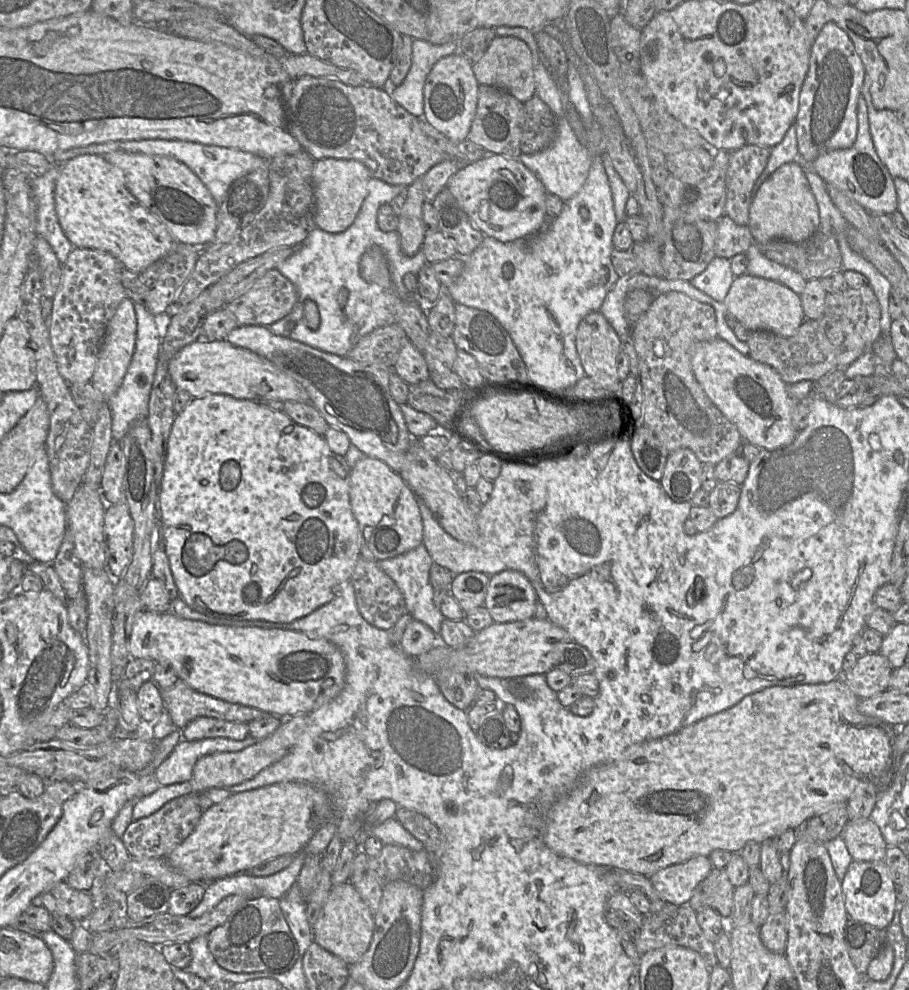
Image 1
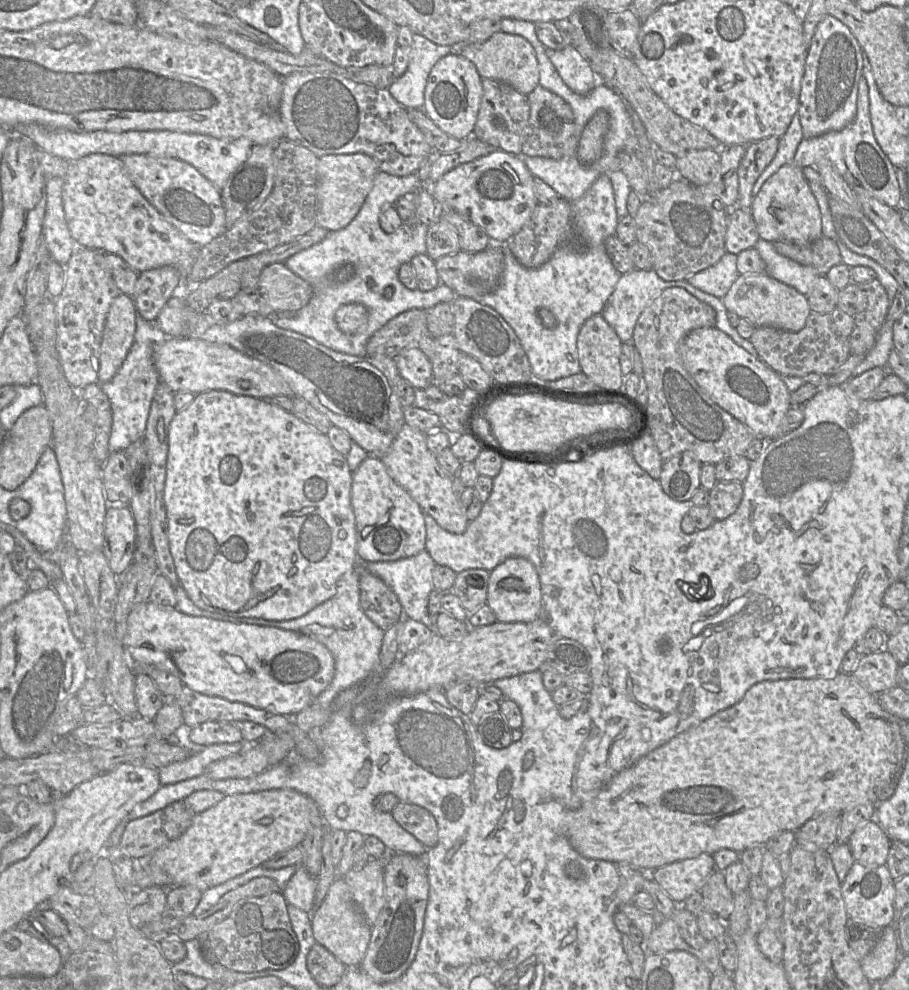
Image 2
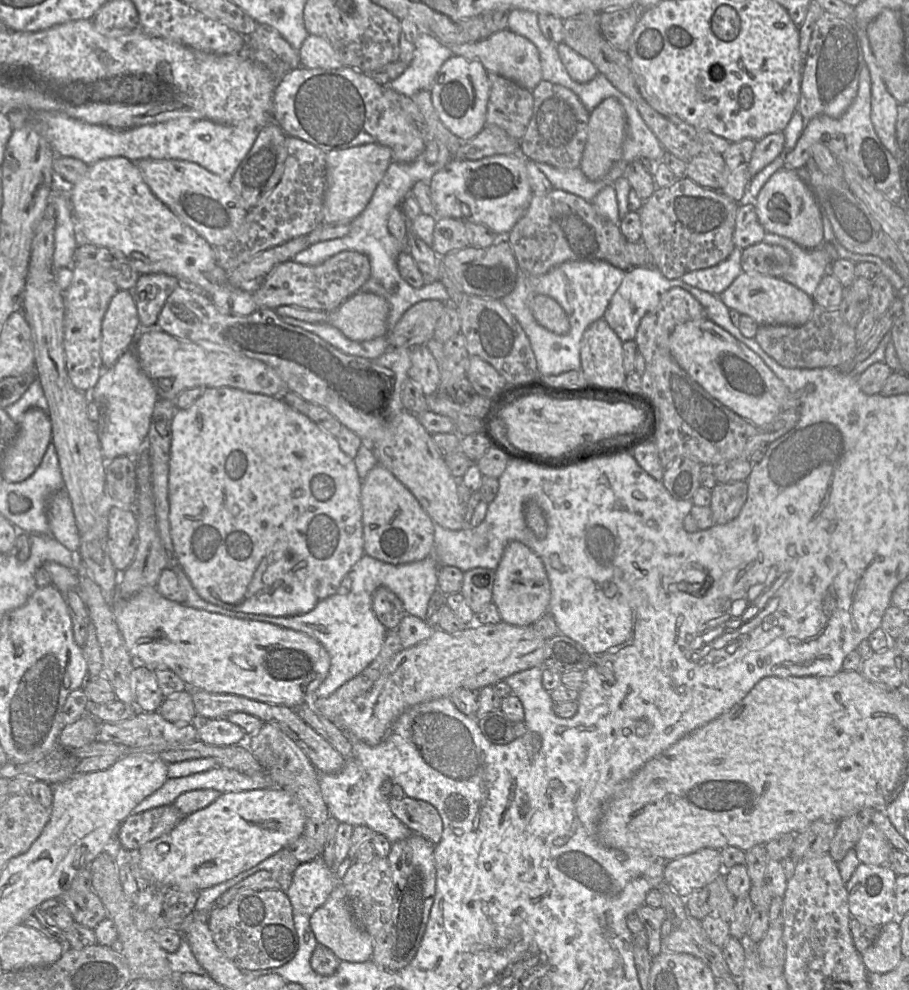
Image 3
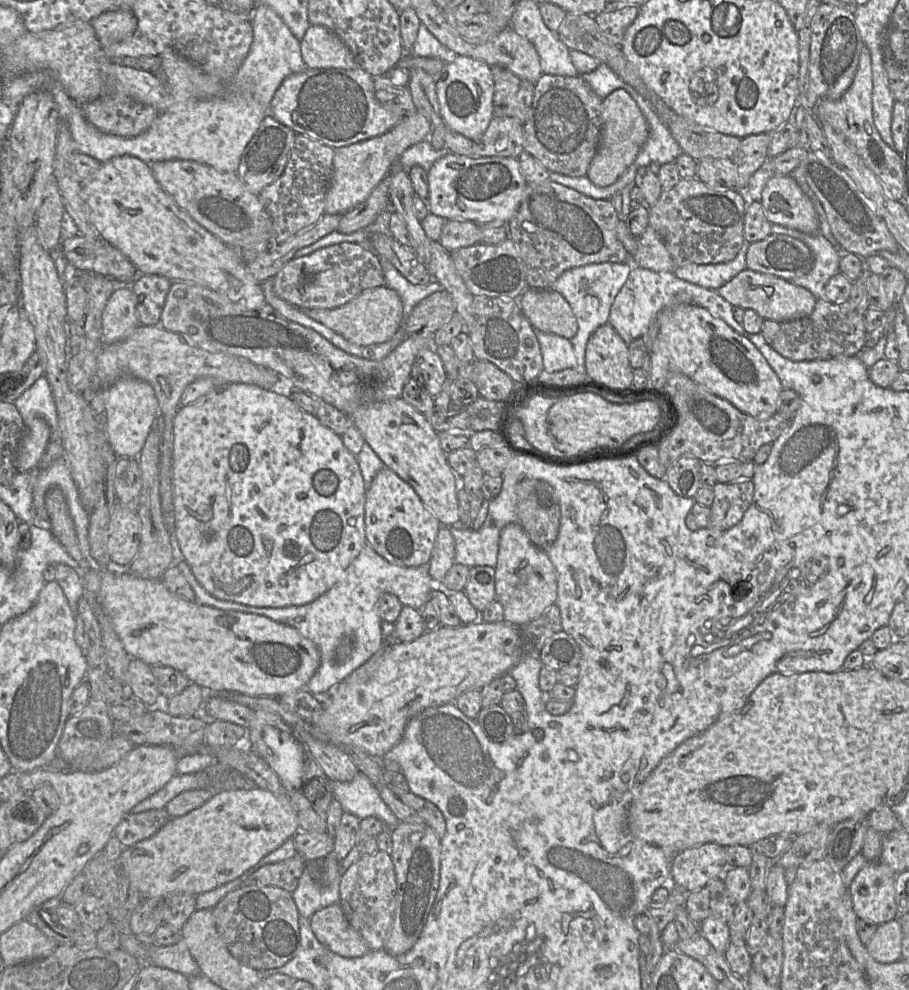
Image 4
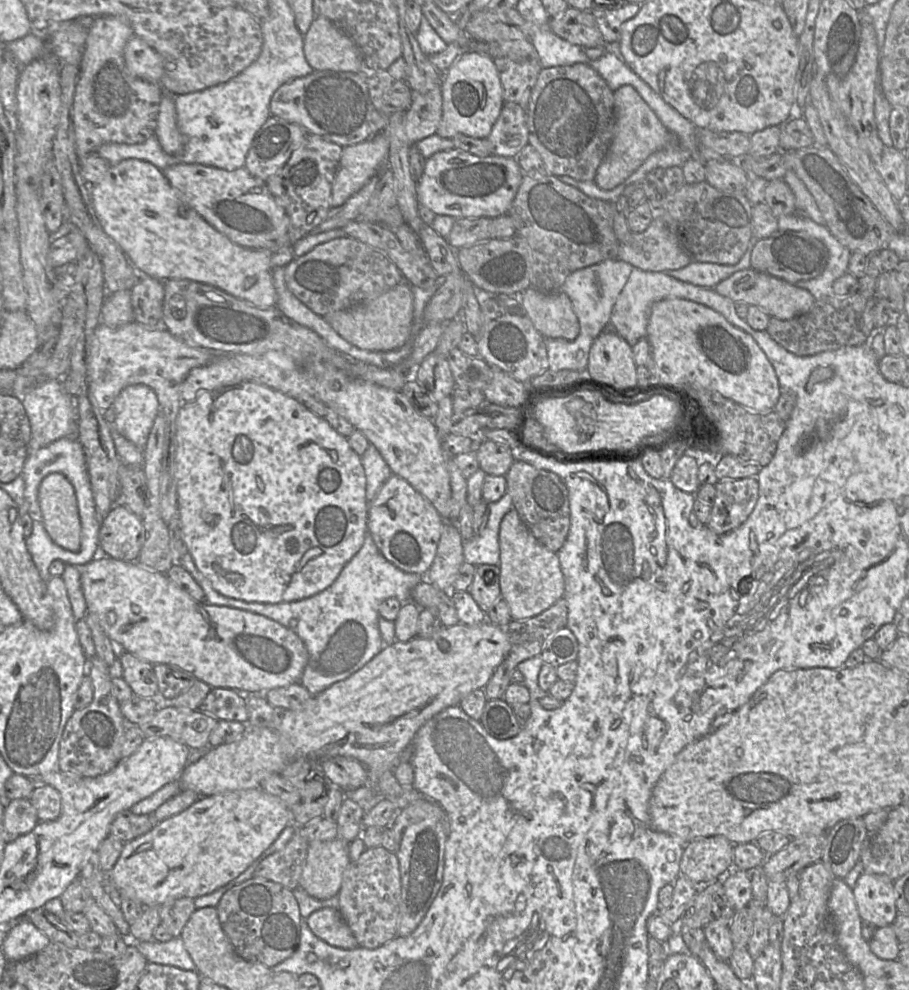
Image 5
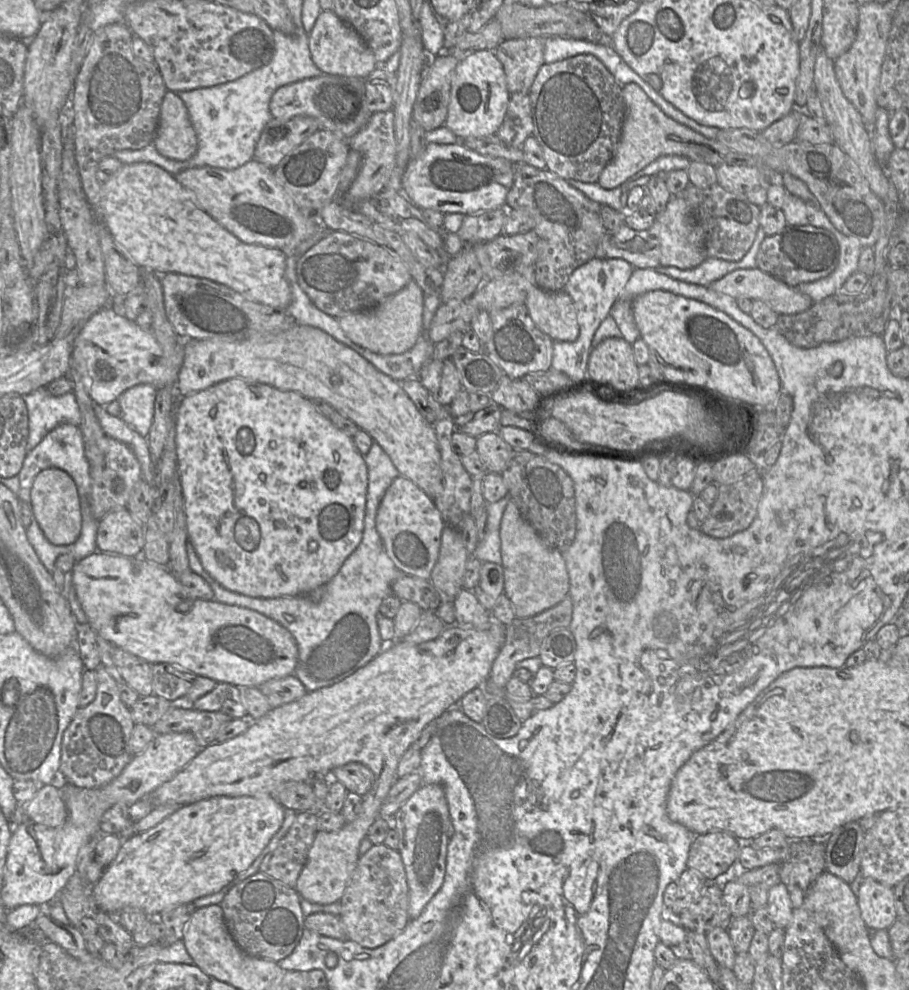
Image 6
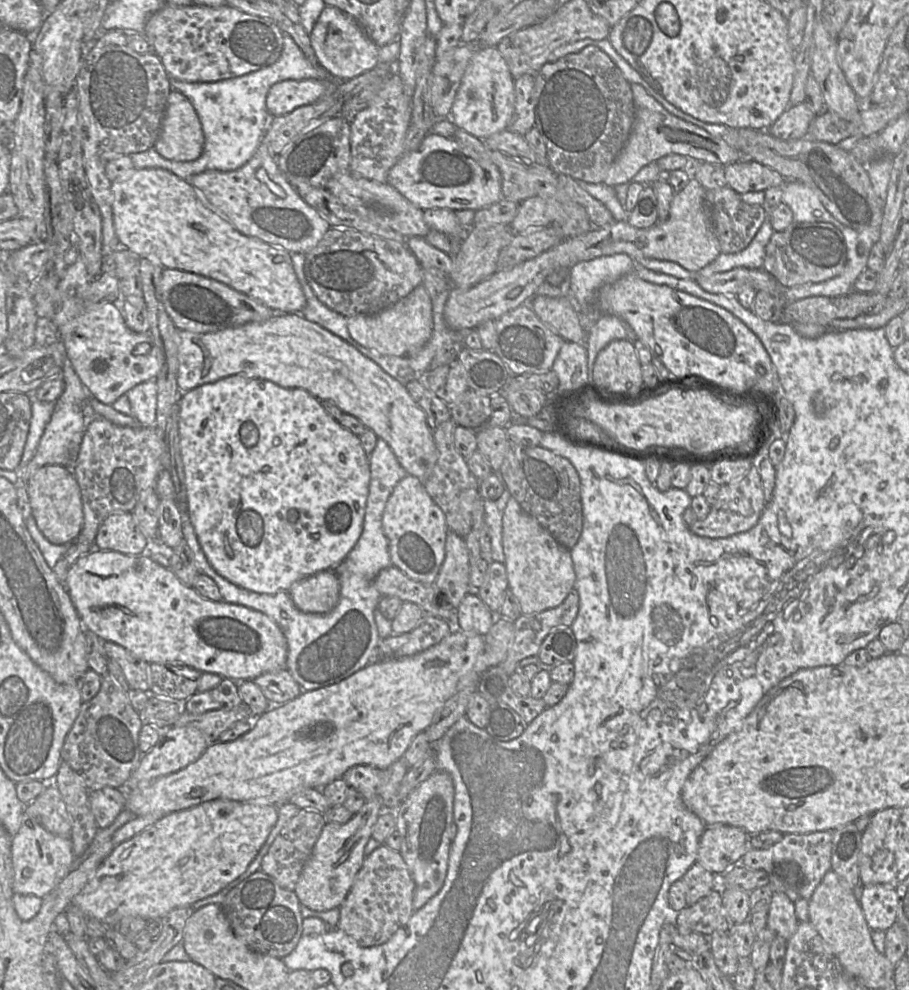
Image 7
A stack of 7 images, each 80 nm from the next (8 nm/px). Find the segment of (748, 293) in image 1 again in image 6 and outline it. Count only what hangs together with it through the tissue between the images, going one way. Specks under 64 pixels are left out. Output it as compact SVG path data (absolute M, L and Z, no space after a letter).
M758 268L734 270L708 287L735 299L760 300L779 315L798 314L813 304L808 295Z

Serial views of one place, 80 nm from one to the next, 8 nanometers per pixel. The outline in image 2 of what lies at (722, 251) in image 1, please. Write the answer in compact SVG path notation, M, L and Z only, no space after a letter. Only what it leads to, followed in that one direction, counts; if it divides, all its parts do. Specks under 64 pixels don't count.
M735 207L727 210L725 250L738 255L741 251L753 248L759 239L751 208Z

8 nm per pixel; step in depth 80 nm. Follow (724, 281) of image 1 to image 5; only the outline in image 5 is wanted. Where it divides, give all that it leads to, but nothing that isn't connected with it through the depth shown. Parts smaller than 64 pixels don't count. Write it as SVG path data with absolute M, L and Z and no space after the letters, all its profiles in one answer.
M745 253L740 259L740 261L733 265L692 261L690 264L683 268L677 270L664 270L663 272L676 279L679 279L680 281L692 283L701 287L714 288L718 283L730 277L733 273L740 271L739 264L744 256Z

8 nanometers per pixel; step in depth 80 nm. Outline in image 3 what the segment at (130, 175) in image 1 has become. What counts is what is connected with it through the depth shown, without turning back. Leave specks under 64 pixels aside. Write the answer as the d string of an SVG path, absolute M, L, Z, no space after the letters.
M142 159L136 162L153 194L212 247L233 239L247 211L241 207L229 181L202 166L179 159Z

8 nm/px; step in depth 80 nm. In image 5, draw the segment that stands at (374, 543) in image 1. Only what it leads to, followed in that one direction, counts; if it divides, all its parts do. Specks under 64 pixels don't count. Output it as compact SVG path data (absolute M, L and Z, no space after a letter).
M392 474L369 503L367 530L381 554L404 572L425 576L434 560L443 518L406 480Z

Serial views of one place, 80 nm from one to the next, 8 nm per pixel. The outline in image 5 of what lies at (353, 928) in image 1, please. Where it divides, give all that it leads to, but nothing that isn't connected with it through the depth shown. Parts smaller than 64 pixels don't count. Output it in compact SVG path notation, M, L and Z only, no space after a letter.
M320 909L313 912L306 921L311 931L329 945L345 950L355 950L359 946L338 909Z

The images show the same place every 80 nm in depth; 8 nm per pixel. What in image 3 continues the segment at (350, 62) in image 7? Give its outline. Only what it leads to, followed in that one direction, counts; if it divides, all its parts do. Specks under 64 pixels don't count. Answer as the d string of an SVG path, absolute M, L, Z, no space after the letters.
M309 34L299 49L301 66L308 69L337 69L344 66L339 54L328 40Z

